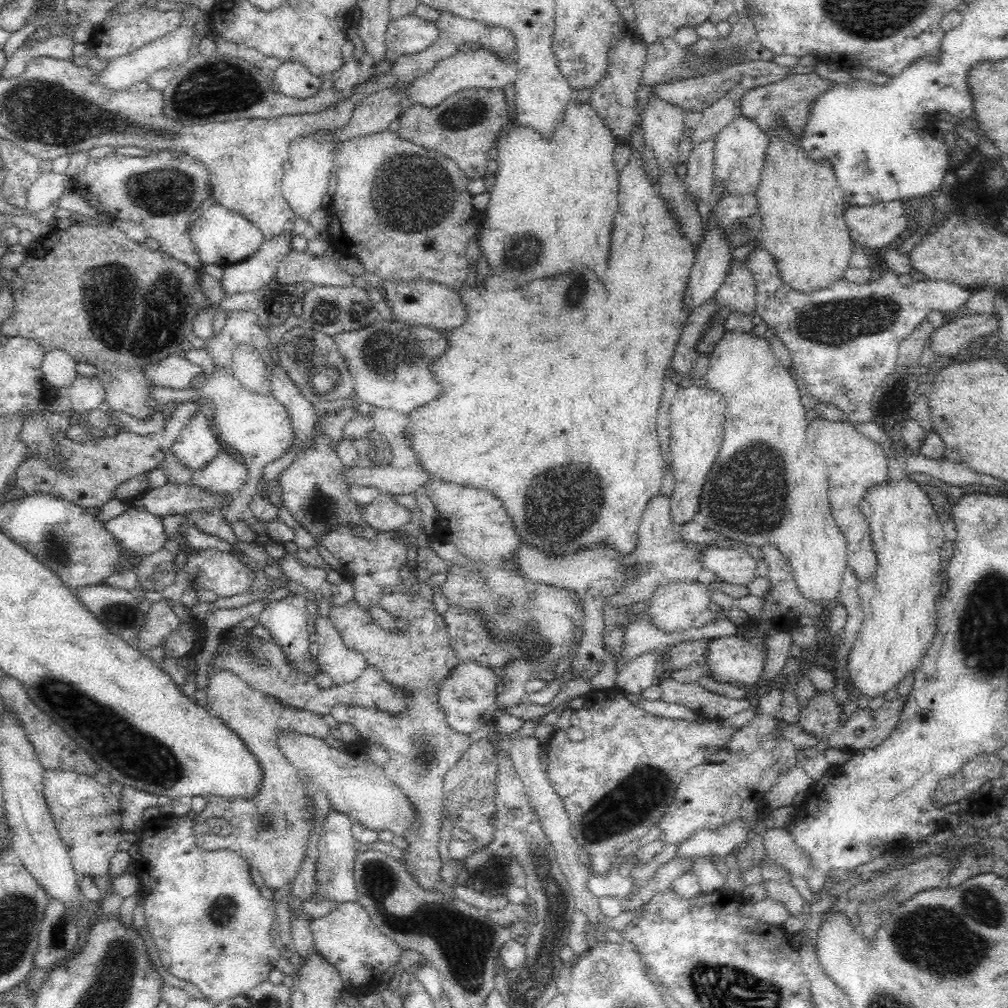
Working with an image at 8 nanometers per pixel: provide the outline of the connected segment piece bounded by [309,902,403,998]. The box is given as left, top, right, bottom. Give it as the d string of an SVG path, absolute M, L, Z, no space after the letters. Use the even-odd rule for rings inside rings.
M344 902L325 916L310 921L313 950L340 973L343 988L358 998L376 991L383 976L399 964L403 949L372 924L370 915L358 902Z

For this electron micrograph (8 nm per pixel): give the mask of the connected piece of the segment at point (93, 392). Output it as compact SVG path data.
M77 374L65 393L72 403L71 415L78 418L86 418L105 400L104 387L97 376L83 377Z

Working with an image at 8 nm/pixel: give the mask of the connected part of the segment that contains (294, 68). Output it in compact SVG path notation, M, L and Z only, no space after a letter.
M286 61L274 71L273 87L286 96L299 99L314 96L324 76L314 76L299 62Z

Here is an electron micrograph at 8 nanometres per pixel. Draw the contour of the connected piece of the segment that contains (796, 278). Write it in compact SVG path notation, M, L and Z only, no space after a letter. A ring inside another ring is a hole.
M781 117L774 118L774 124L767 133L768 136L768 148L766 148L766 158L764 158L764 168L762 168L762 174L760 174L760 182L758 184L755 195L759 204L759 211L762 215L762 230L761 230L761 244L763 248L770 252L773 256L782 282L788 284L791 289L797 290L798 292L814 292L814 290L822 290L822 288L828 288L832 282L843 278L845 270L849 267L850 256L853 253L852 239L849 235L848 225L845 223L844 211L848 207L845 202L844 191L840 188L837 176L833 171L832 165L827 160L812 160L801 147L801 140L793 132L787 129L787 126L783 124Z

